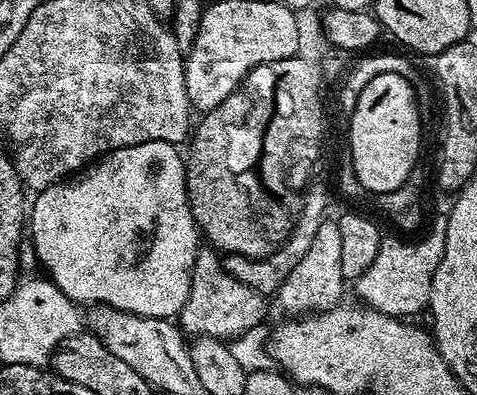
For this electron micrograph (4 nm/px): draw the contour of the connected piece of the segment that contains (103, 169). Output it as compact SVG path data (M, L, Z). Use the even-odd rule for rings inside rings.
M142 141L138 145L120 147L116 151L110 151L95 166L88 169L93 169L93 171L85 170L75 177L69 177L58 183L51 183L45 191L39 192L35 196L36 200L33 203L31 200L30 203L30 240L34 250L36 250L37 264L48 270L46 272L47 278L77 305L83 304L82 301L85 299L85 304L88 305L113 307L119 311L134 313L142 317L175 320L183 306L186 305L187 298L190 297L192 270L194 269L196 252L202 243L187 201L187 173L185 168L186 159L177 144L166 141Z

